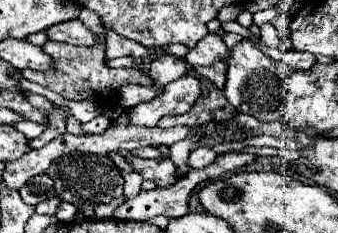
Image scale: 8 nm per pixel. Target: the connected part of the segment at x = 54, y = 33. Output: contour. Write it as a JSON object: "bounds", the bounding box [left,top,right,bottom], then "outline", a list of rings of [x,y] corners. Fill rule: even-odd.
{"bounds":[46,19,96,45],"outline":[[[72,19],[72,21],[64,21],[58,25],[52,25],[46,31],[50,41],[58,41],[58,43],[70,43],[70,45],[94,45],[96,43],[96,35],[90,33],[80,19]]]}

